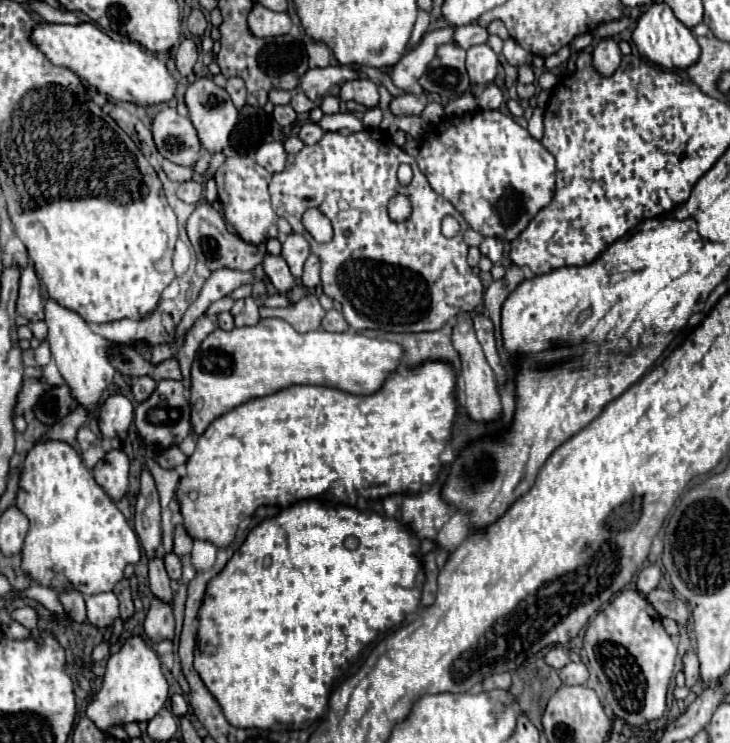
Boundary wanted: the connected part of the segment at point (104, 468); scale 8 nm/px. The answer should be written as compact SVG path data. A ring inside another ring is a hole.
M112 449L94 467L94 479L104 489L104 493L118 503L128 491L128 457L124 451Z

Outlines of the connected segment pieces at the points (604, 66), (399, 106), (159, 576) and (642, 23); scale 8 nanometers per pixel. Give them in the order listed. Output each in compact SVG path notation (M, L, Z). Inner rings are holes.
M608 37L608 39L602 39L596 47L594 47L594 67L600 75L612 75L618 65L620 65L620 59L622 59L622 53L620 53L620 47L618 43Z
M404 93L404 95L398 95L392 99L390 111L394 115L420 115L424 111L426 103L428 103L428 99L424 93L418 93L418 95Z
M154 557L150 559L148 567L150 567L150 589L154 597L164 603L170 603L172 589L170 589L170 577L166 575L166 569L164 569L164 561L160 557Z
M652 3L642 13L642 17L636 23L636 29L632 32L632 42L642 57L664 69L686 69L694 65L700 57L700 45L696 37L684 23L680 23L674 17L672 9L666 3Z

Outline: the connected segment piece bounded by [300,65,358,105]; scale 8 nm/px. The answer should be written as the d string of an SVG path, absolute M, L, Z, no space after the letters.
M346 65L338 67L324 67L324 69L310 69L300 77L300 89L306 93L306 97L314 103L320 105L322 97L326 95L338 95L340 85L346 83L348 79L356 79L356 71Z

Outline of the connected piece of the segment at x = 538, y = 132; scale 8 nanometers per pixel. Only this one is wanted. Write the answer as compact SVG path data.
M536 107L536 109L534 109L534 115L532 115L532 119L528 121L528 131L530 131L530 135L532 135L532 137L536 137L536 139L540 139L540 137L544 135L542 117L544 117L544 111L542 111L540 107Z

